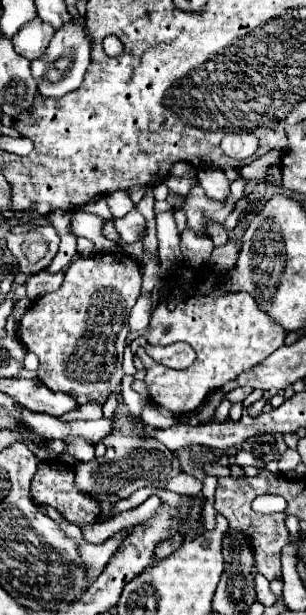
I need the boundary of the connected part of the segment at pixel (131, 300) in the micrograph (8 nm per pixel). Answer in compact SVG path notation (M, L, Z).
M105 253L102 256L92 256L84 260L74 260L66 268L64 284L56 290L50 292L38 302L30 306L30 310L24 314L18 336L26 344L26 348L40 358L40 368L38 368L38 378L54 392L64 392L70 394L72 398L78 400L78 404L86 404L92 400L106 402L108 394L116 392L122 382L122 354L126 346L126 336L130 332L128 318L130 310L136 304L140 296L140 286L142 286L142 276L140 276L140 266L126 254Z

